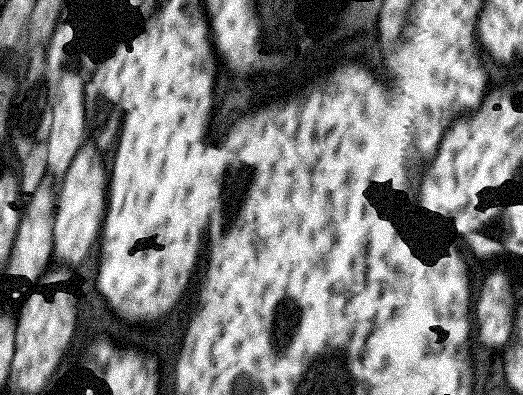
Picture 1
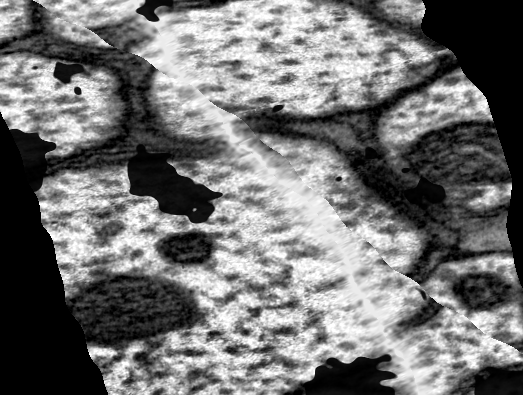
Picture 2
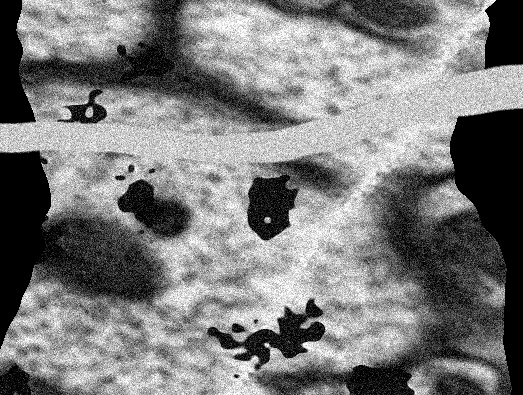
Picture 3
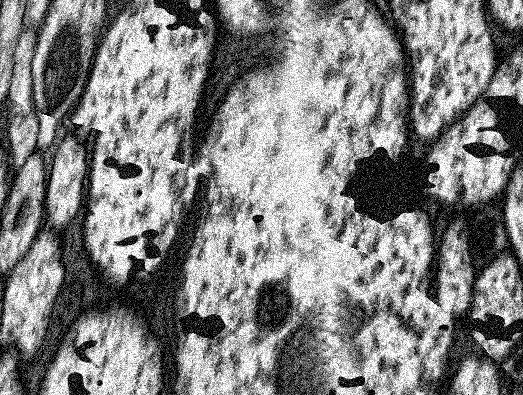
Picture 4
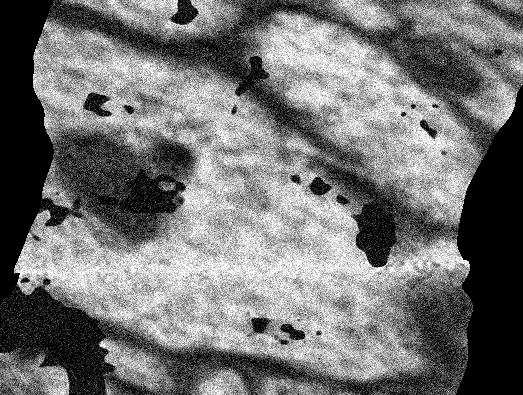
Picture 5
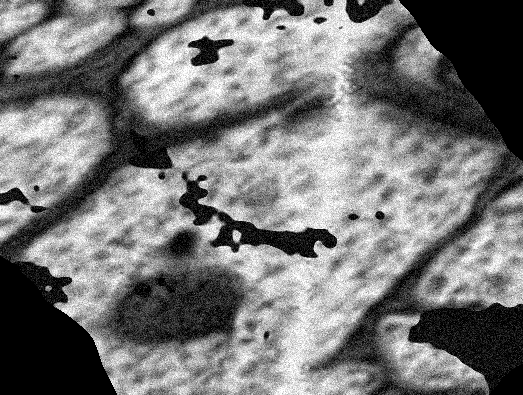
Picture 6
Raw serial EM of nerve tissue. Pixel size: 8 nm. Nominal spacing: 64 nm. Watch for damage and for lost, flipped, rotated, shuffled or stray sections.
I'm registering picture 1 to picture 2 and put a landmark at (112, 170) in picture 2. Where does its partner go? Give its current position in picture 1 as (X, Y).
(184, 364)

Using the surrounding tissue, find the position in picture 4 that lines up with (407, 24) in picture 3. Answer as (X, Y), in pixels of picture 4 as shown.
(81, 53)

